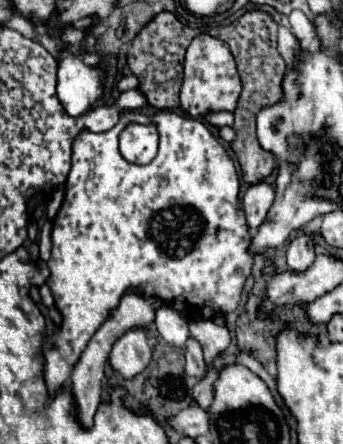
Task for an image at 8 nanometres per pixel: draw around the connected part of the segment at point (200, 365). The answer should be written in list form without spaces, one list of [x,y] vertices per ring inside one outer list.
[[[190,338],[186,344],[186,374],[196,376],[196,378],[202,378],[206,374],[202,348],[194,338]]]

